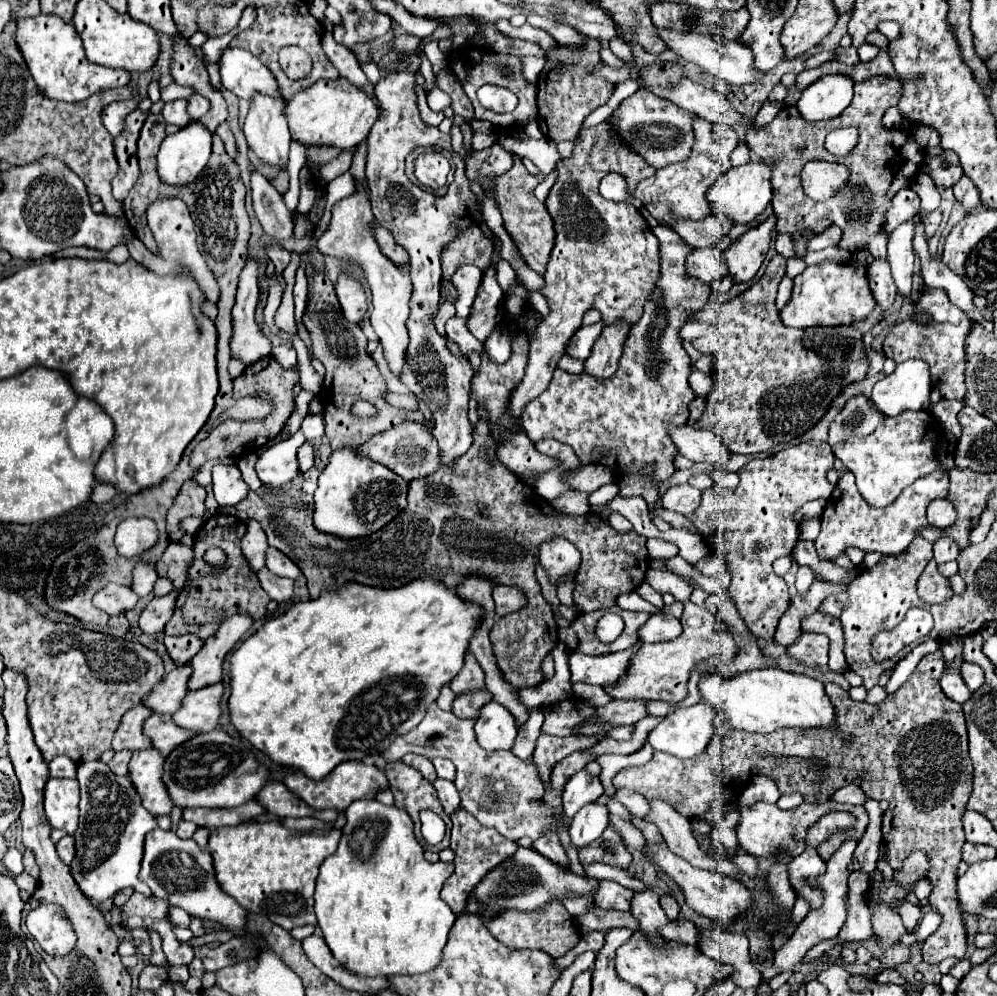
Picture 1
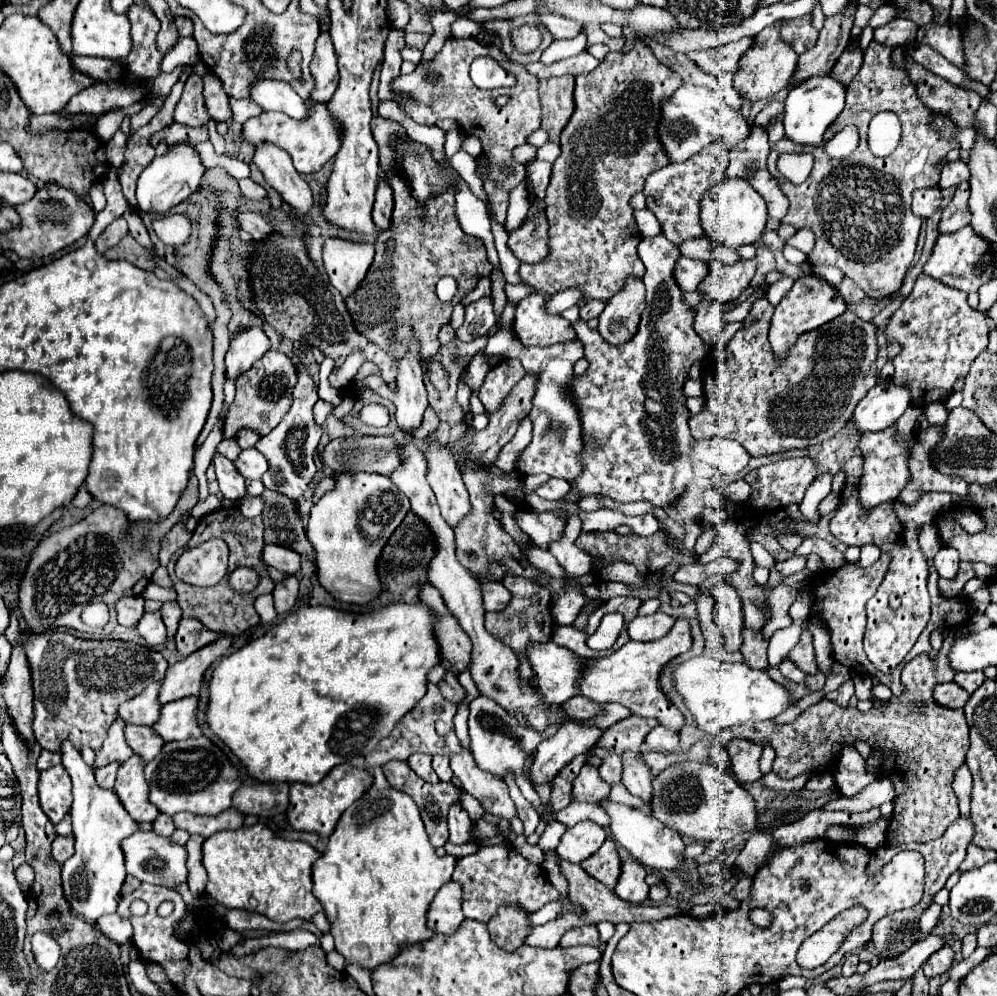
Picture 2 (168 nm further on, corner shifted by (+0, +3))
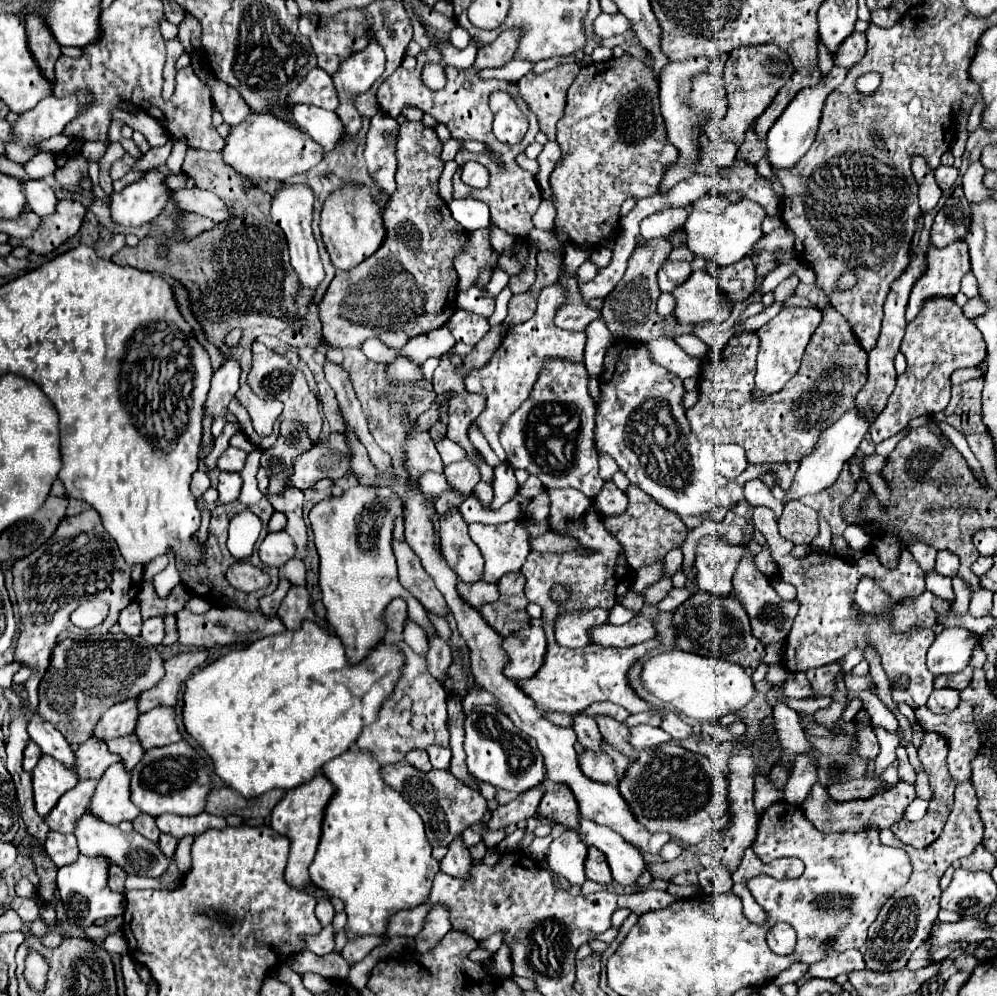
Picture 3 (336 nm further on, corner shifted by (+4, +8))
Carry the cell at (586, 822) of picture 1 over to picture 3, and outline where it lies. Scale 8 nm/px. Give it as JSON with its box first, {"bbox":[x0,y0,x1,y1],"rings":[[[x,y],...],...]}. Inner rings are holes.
{"bbox":[547,830,587,886],"rings":[[[565,830],[559,838],[555,838],[549,846],[547,862],[553,870],[553,874],[565,878],[571,886],[581,886],[585,878],[585,862],[587,846],[581,842],[579,834],[575,830]]]}

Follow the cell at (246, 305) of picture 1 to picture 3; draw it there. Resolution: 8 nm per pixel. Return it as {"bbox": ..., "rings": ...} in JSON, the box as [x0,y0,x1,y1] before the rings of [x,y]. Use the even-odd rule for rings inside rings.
{"bbox":[203,360,241,420],"rings":[[[229,360],[225,362],[211,380],[211,390],[207,394],[207,400],[203,404],[205,412],[217,420],[223,416],[229,416],[229,402],[235,398],[237,390],[239,390],[239,376],[241,376],[241,368],[237,360]]]}

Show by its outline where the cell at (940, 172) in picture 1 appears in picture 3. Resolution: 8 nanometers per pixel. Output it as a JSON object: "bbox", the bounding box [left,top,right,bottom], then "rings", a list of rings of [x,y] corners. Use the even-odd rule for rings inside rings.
{"bbox":[935,166,959,190],"rings":[[[937,166],[935,168],[935,180],[941,190],[953,188],[957,178],[959,178],[959,170],[955,166]]]}

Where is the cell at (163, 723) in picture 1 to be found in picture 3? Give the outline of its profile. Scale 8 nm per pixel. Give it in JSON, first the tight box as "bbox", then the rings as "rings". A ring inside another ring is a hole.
{"bbox":[107,734,145,772],"rings":[[[129,734],[125,738],[113,738],[107,742],[107,746],[109,746],[109,752],[113,752],[121,758],[121,762],[125,764],[125,770],[129,770],[129,772],[135,768],[135,764],[145,754],[135,734]]]}

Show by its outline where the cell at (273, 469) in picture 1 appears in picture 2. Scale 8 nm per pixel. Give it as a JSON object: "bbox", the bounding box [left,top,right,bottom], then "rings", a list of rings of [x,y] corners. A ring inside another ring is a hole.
{"bbox":[235,449,269,479],"rings":[[[257,449],[241,451],[241,455],[235,459],[235,467],[245,479],[261,479],[265,469],[269,469],[265,457],[261,457]]]}

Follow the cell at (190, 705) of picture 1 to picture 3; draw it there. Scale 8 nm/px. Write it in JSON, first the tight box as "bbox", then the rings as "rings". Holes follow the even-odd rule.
{"bbox":[135,706,181,750],"rings":[[[171,706],[153,708],[137,718],[135,734],[143,750],[167,746],[181,740],[181,734],[175,724],[175,710]]]}

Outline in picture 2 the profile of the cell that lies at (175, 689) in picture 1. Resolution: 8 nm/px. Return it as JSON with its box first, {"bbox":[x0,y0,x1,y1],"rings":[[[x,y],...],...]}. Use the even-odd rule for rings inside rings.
{"bbox":[119,681,161,725],"rings":[[[155,681],[141,695],[121,703],[119,717],[133,725],[153,725],[153,721],[157,721],[157,717],[161,715],[161,703],[157,701],[159,687],[161,681]]]}

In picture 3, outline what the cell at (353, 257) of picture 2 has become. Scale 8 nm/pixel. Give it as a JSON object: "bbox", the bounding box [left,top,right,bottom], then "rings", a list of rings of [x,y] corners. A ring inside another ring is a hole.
{"bbox":[321,184,385,270],"rings":[[[343,184],[337,192],[329,194],[321,212],[321,234],[331,262],[339,270],[351,270],[367,260],[385,240],[383,206],[379,206],[377,194],[363,184]]]}

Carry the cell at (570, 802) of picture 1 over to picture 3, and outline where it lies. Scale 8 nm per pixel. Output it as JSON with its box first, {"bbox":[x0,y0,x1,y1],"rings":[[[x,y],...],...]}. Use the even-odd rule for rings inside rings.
{"bbox":[579,750,617,784],"rings":[[[585,750],[583,754],[579,754],[579,766],[581,766],[581,772],[585,776],[589,776],[591,780],[605,782],[605,784],[609,784],[609,782],[617,784],[617,772],[615,772],[613,758],[607,756],[605,752]]]}

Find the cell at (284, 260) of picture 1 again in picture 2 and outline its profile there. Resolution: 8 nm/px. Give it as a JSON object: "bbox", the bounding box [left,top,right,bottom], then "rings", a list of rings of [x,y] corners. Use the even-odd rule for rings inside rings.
{"bbox":[239,211,273,241],"rings":[[[243,211],[243,213],[239,213],[239,223],[241,223],[243,231],[247,231],[253,237],[253,241],[261,241],[273,233],[273,227],[259,213]]]}

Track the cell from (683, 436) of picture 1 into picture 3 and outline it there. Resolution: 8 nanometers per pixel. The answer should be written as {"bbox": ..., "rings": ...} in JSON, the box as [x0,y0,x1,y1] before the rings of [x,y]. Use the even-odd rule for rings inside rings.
{"bbox":[717,444,747,478],"rings":[[[723,444],[723,446],[719,446],[717,466],[719,466],[719,472],[725,478],[737,478],[747,466],[745,450],[739,444]]]}

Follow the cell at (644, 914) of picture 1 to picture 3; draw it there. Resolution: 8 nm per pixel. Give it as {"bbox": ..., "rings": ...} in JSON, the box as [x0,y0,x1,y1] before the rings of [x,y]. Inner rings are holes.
{"bbox":[579,818,647,886],"rings":[[[581,818],[579,836],[587,846],[595,846],[607,856],[613,880],[623,886],[633,886],[635,880],[641,876],[641,872],[647,868],[641,852],[633,844],[625,842],[623,836],[605,826]]]}

